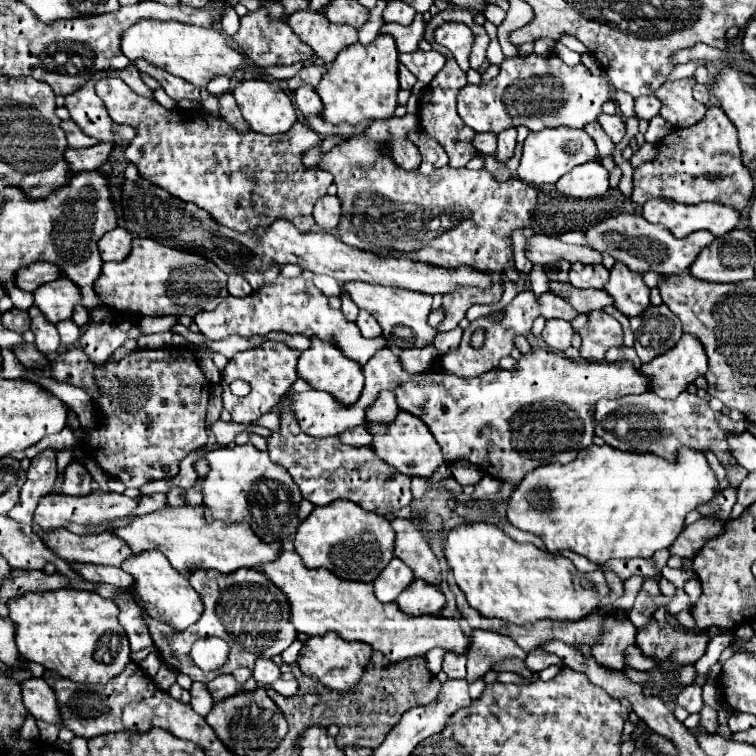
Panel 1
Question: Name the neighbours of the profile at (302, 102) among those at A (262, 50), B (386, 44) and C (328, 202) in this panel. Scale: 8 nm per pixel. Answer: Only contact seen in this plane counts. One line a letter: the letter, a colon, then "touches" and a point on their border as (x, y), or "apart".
A: apart
B: touches (320, 99)
C: apart

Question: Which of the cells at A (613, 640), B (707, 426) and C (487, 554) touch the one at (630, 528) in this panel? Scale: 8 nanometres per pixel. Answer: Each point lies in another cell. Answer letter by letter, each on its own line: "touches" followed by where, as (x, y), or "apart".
A: apart
B: touches (655, 453)
C: touches (552, 552)

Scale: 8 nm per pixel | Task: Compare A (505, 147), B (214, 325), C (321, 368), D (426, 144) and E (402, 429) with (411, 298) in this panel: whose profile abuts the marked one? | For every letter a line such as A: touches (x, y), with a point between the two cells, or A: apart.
A: apart
B: touches (386, 339)
C: apart
D: apart
E: apart

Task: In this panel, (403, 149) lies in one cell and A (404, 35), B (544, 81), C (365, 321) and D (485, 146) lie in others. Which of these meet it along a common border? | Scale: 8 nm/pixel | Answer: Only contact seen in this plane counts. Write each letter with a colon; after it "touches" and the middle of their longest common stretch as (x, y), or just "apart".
A: apart
B: apart
C: apart
D: apart

